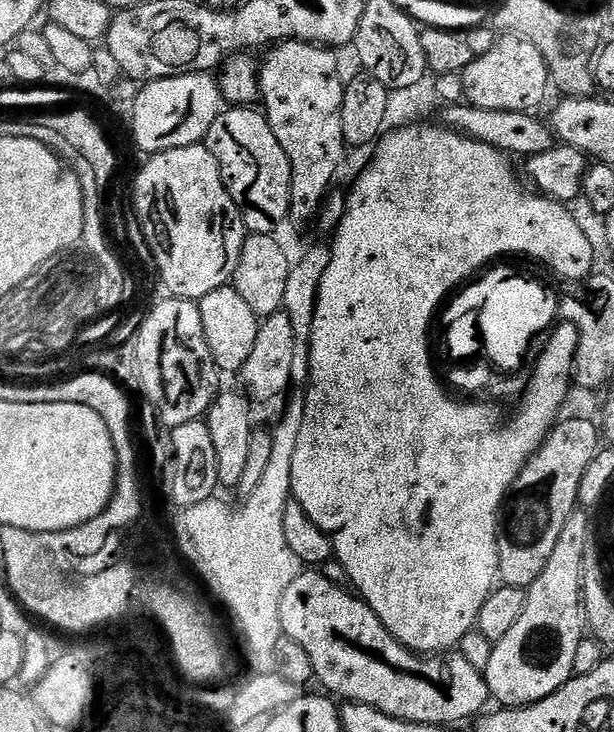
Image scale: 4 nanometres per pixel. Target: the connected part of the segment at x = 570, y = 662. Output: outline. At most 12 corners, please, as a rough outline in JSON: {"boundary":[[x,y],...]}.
{"boundary":[[589,513],[566,518],[482,671],[505,708],[574,675]]}

